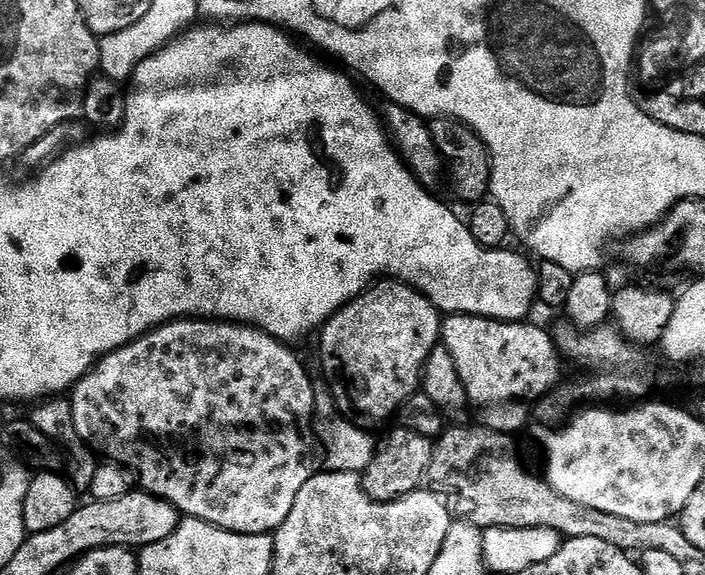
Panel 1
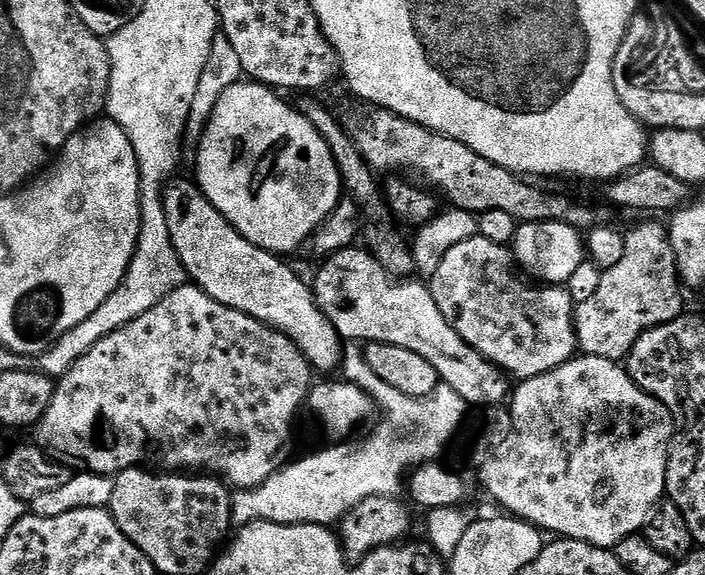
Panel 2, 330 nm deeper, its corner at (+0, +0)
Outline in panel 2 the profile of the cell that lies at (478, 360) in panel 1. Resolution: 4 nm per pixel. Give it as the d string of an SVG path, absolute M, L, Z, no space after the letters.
M351 246L338 250L332 256L327 257L323 261L324 264L316 272L316 284L314 280L314 291L318 306L326 318L330 318L330 322L334 326L334 330L338 330L340 339L345 342L360 342L356 340L364 340L368 344L389 344L390 346L402 346L402 350L414 350L414 354L422 354L422 358L426 358L426 362L430 362L430 366L434 366L434 370L438 370L441 381L447 387L461 396L462 399L470 406L476 404L483 410L492 410L509 399L510 383L509 377L496 364L491 364L482 354L478 354L478 350L474 350L464 339L458 334L458 330L454 330L454 326L450 326L450 322L446 322L446 318L442 314L442 310L438 310L438 302L434 302L431 287L427 283L424 284L420 278L401 278L393 276L391 272L387 272L382 266L382 262L378 262L378 258L371 251L368 252L359 246Z

